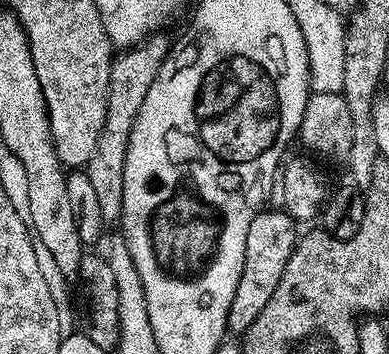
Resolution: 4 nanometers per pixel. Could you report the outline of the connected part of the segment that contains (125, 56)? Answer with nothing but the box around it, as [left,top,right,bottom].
[86,31,170,223]

